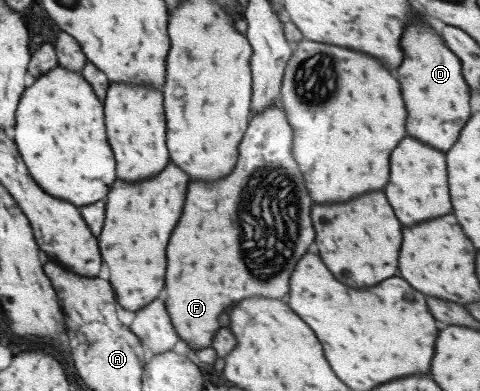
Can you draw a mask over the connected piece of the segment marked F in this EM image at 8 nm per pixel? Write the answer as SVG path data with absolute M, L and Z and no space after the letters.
M271 105L268 109L257 113L257 115L250 115L249 127L237 147L239 155L237 155L237 165L235 169L221 179L213 181L213 183L189 183L187 185L187 193L185 193L185 203L183 203L183 213L169 237L169 245L165 249L165 257L167 257L167 267L165 267L165 311L169 317L176 337L181 340L187 349L203 350L211 348L212 340L215 333L221 327L229 327L229 317L227 317L227 307L231 307L233 303L239 303L241 299L247 297L267 297L267 299L281 299L287 295L289 291L289 275L295 267L295 263L301 259L301 255L307 251L307 245L313 243L313 227L309 221L309 199L307 199L307 191L303 187L301 181L301 173L297 171L297 165L291 157L291 129L283 117L283 113Z

